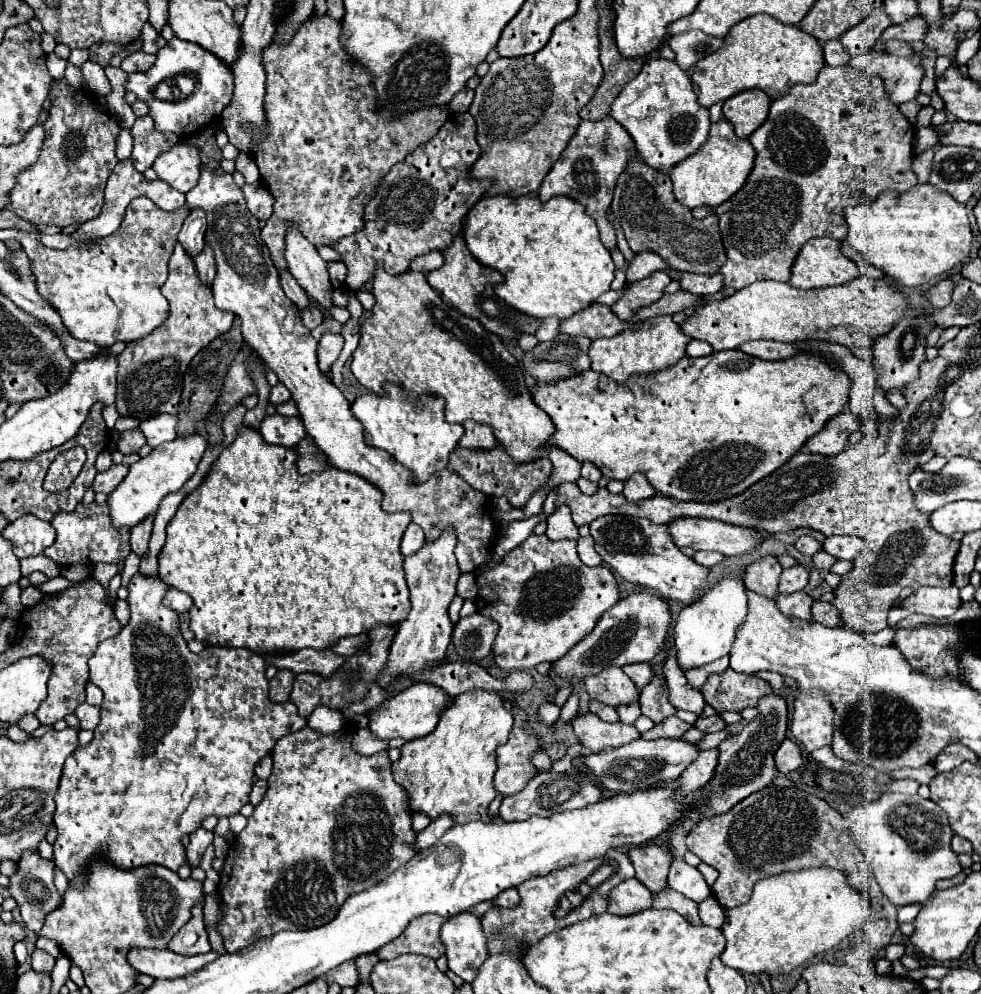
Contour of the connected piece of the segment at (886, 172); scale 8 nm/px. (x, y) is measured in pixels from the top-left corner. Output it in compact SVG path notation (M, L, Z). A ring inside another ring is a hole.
M825 66L813 84L795 84L787 96L771 102L767 120L749 136L757 158L745 186L715 214L719 216L727 262L721 266L725 286L741 290L757 280L789 282L791 266L801 246L817 236L843 240L847 224L843 210L875 200L885 190L907 192L917 184L911 170L915 128L887 98L885 84L875 74L865 74L853 66Z

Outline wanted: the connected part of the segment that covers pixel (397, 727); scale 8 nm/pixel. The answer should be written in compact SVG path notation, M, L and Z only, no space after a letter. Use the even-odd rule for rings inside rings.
M415 682L413 686L405 688L403 692L399 692L397 696L393 696L391 700L385 700L377 712L373 712L369 716L369 728L377 738L405 738L405 740L413 740L413 738L421 738L427 736L435 730L437 722L439 722L439 714L445 710L445 706L449 706L453 702L453 698L441 690L439 686L427 684L427 682Z

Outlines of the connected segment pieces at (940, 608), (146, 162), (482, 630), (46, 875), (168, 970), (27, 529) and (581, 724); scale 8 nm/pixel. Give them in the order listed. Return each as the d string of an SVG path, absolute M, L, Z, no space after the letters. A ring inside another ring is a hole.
M923 586L915 590L909 598L905 598L903 606L891 608L889 612L889 626L895 626L899 620L903 620L909 614L927 614L935 618L947 618L953 612L957 612L961 606L959 588L931 588Z
M149 114L135 120L131 134L133 134L131 158L133 158L133 164L139 172L145 172L147 168L151 168L155 158L161 152L169 150L179 140L179 136L173 132L157 132L153 118Z
M479 612L461 618L451 634L451 642L455 646L457 656L461 656L465 662L483 660L491 652L497 630L499 624L487 616L481 616Z
M27 850L23 854L23 858L17 862L17 874L11 876L11 886L9 886L9 892L11 896L17 900L19 908L21 908L21 918L25 922L25 926L33 932L39 932L43 928L43 922L45 922L45 916L53 910L59 908L61 904L61 896L53 884L53 862L47 862L39 856L37 850Z
M133 948L127 952L129 966L139 974L147 974L151 978L179 978L203 968L205 964L217 960L219 954L215 950L197 956L179 956L171 950L151 950L151 948Z
M25 514L11 522L3 530L3 536L13 542L13 550L19 558L37 556L55 542L53 526L49 522L39 520L33 514Z
M593 712L577 714L571 720L571 726L573 726L573 732L579 738L579 742L591 752L599 752L605 746L617 748L617 746L629 744L641 736L633 724L621 724L621 722L609 724L597 716L593 716Z

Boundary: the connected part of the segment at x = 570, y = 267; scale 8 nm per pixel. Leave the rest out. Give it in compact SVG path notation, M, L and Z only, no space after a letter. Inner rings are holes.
M503 194L483 196L467 214L463 238L469 252L483 266L499 270L505 276L505 282L495 286L495 294L509 306L539 320L547 316L573 316L575 312L593 304L603 292L607 292L615 278L615 266L609 250L599 238L597 222L585 212L583 204L577 204L567 196L555 196L549 202L541 202L535 194L517 198Z

